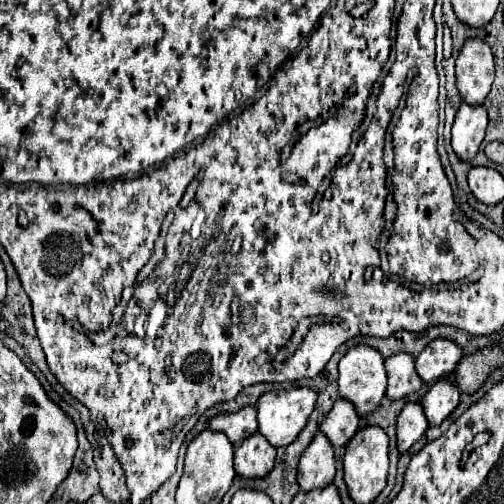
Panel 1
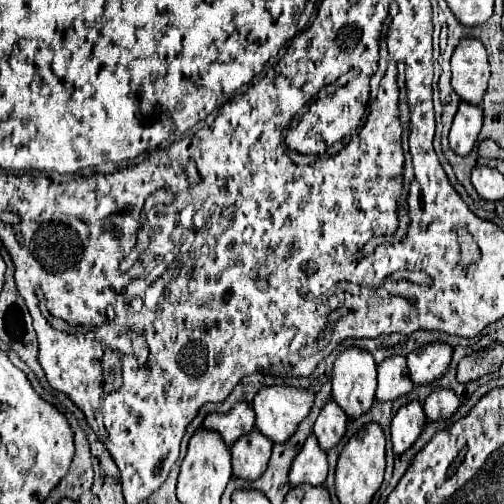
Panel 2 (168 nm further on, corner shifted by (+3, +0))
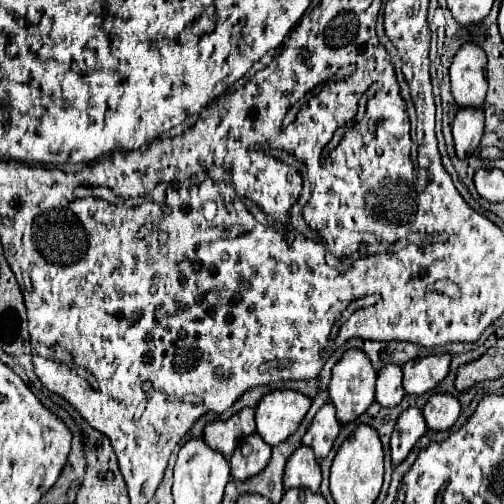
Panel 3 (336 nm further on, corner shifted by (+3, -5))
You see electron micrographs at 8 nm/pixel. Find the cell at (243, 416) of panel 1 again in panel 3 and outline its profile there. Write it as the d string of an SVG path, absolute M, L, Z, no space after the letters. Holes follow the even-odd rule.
M245 407L225 421L209 423L203 431L203 439L211 449L221 451L229 459L237 443L251 433L255 433L255 409Z

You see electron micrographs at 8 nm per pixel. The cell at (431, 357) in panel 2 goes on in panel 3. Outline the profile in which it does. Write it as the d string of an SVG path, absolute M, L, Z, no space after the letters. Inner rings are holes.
M451 355L417 357L403 365L403 389L409 395L423 395L441 383L449 373Z

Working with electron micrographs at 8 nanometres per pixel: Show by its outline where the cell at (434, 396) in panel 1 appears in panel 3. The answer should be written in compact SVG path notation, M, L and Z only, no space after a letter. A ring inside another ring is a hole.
M447 393L431 395L431 399L423 407L423 417L427 421L427 427L433 431L445 431L453 427L459 413L461 413L459 401Z

